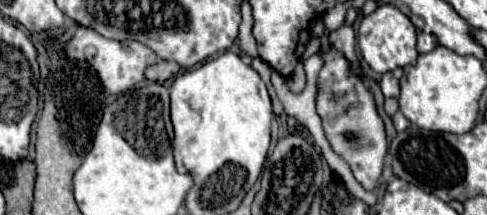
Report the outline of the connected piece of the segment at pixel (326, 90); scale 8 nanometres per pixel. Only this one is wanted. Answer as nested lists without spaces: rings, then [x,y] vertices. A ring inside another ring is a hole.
[[[330,48],[324,54],[324,68],[320,70],[320,76],[318,76],[316,106],[318,106],[318,114],[322,116],[326,138],[330,140],[334,152],[340,154],[350,164],[354,178],[366,190],[376,192],[382,166],[384,166],[386,148],[388,148],[384,124],[376,112],[372,92],[366,88],[360,76],[350,74],[348,60],[336,48]]]

